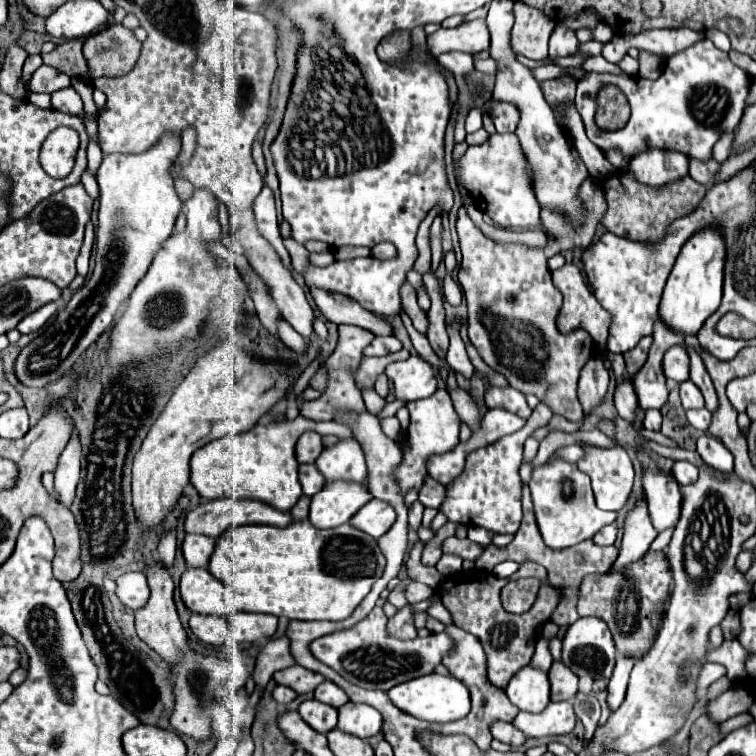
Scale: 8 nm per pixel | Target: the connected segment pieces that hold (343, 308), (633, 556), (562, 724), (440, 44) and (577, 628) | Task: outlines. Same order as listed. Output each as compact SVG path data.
M311 289L311 295L319 307L319 311L333 323L341 325L341 323L349 323L349 325L357 325L363 327L367 331L371 331L373 335L393 335L393 325L379 317L369 313L367 309L363 309L357 301L341 295L341 293L329 293L323 289Z
M641 495L637 499L635 507L625 517L623 541L621 541L621 547L619 547L619 557L613 563L613 569L621 571L623 567L641 559L647 553L647 549L649 549L649 545L653 543L655 537L657 537L657 531L655 531L651 519L649 519L645 495Z
M569 701L549 703L541 713L525 713L521 711L513 725L521 729L527 737L557 737L567 735L575 729L575 713Z
M485 19L463 21L455 29L439 29L433 35L427 35L427 47L433 57L449 51L461 51L475 55L489 49L489 29Z
M581 617L563 635L563 651L561 651L561 663L567 663L567 667L577 675L583 677L585 673L593 679L605 679L609 681L611 671L615 667L615 643L611 639L609 627L597 619L597 617Z

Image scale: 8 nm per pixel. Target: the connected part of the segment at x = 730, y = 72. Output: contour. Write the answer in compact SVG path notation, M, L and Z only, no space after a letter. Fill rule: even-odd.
M703 39L693 47L669 57L665 61L661 77L655 81L611 73L587 73L587 77L577 83L575 105L587 137L601 151L617 149L621 151L621 155L625 155L625 159L631 159L633 155L639 155L647 149L669 149L699 161L707 161L713 157L713 145L717 143L717 139L723 133L733 131L741 121L749 87L751 77L735 63L731 63L727 53L719 51L709 39ZM607 85L617 85L621 93L629 93L631 117L627 121L627 129L605 131L594 123L591 112L596 111L596 94Z

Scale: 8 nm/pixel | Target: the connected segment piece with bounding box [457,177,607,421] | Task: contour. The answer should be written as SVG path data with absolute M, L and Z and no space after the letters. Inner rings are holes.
M587 177L581 187L579 187L579 199L585 206L585 221L577 228L571 226L571 217L552 211L548 208L541 209L542 223L549 231L547 237L547 247L545 249L531 249L521 243L509 243L501 245L495 243L493 239L485 237L481 229L469 219L465 209L459 209L459 219L457 219L457 235L461 243L461 269L459 269L459 281L463 285L463 293L467 299L469 307L469 339L475 345L477 353L481 359L497 373L505 375L509 385L521 393L533 393L537 399L543 403L549 403L549 407L557 413L567 417L569 421L579 421L583 419L583 409L577 399L577 379L581 367L589 361L589 357L595 353L595 343L585 331L571 331L569 335L561 335L557 331L557 313L561 309L563 297L557 287L551 283L551 271L547 267L547 259L562 251L574 248L587 248L595 235L595 229L607 211L605 195L603 195L603 185L601 179Z

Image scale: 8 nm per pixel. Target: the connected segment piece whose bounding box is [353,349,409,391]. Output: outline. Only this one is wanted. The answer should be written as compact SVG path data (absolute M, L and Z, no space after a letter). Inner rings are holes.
M401 349L397 353L389 353L385 357L363 357L357 371L353 371L353 377L355 377L355 383L357 387L363 391L367 387L374 387L375 379L385 371L385 367L391 363L391 361L401 361L401 359L407 359L409 357L409 351L407 349Z

